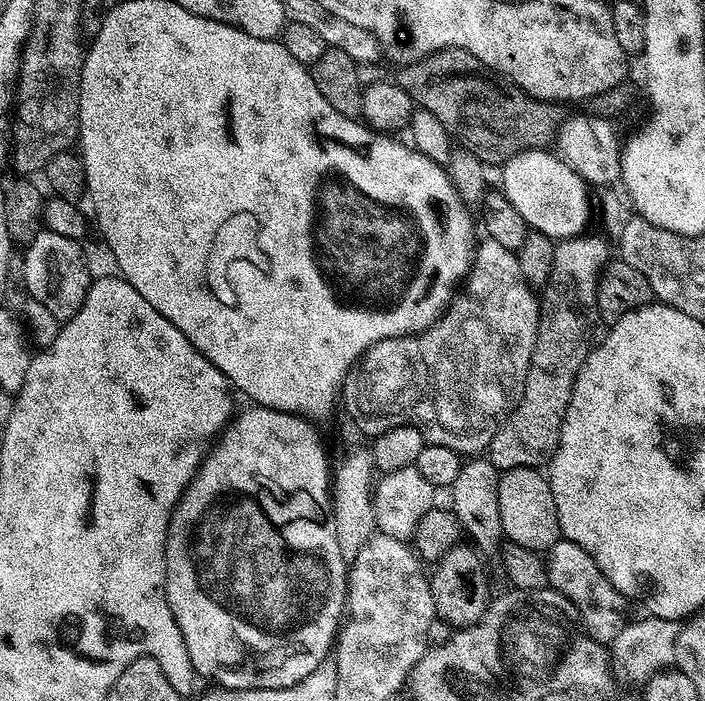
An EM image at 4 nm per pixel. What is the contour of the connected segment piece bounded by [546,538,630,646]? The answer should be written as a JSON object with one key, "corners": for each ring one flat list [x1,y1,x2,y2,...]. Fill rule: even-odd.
{"corners":[[563,538,554,542,546,551,546,563,548,587,565,596,575,606,580,615,579,623,587,635,594,637,600,644,611,645,612,640,622,634,629,601,621,592,614,590,614,586,610,586,606,574,598,570,598,562,594,562,594,558,590,558,590,554,586,554,586,550,574,542]]}

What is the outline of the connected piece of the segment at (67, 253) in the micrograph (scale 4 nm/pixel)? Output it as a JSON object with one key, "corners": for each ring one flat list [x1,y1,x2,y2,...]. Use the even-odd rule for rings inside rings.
{"corners":[[44,228,24,250,26,284,30,294,43,304,45,313,58,322,69,320,78,312,92,281,82,247,81,241,65,238,62,234,54,234]]}

